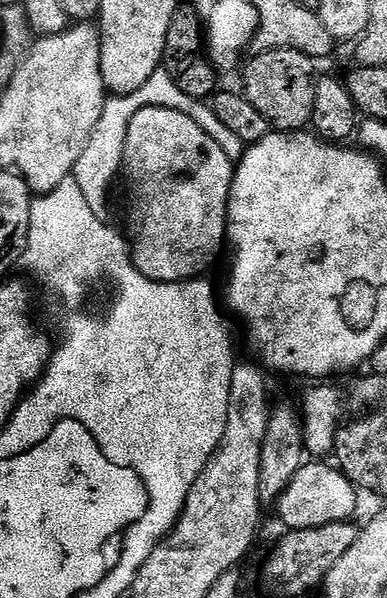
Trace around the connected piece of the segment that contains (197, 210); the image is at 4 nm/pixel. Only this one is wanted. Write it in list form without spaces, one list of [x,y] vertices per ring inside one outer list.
[[[147,108],[138,110],[129,122],[122,172],[128,175],[128,196],[132,199],[128,228],[132,231],[130,247],[137,270],[159,284],[176,284],[179,280],[199,277],[203,273],[200,271],[215,262],[220,247],[226,244],[228,195],[232,192],[234,175],[234,162],[226,150],[198,122],[176,108]]]

